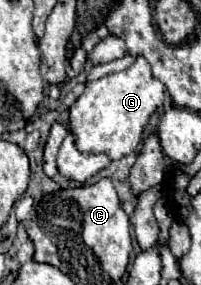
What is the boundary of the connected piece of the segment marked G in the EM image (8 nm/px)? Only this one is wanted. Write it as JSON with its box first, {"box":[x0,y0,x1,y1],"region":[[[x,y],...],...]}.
{"box":[69,57,165,159],"region":[[[137,57],[137,61],[125,71],[87,83],[85,91],[71,107],[69,117],[69,131],[75,133],[77,149],[81,153],[105,153],[109,159],[121,159],[135,153],[151,113],[163,103],[163,97],[165,85],[153,77],[151,65],[145,57]]]}

